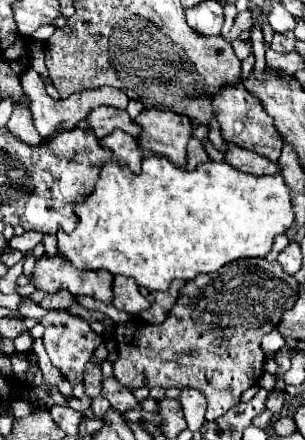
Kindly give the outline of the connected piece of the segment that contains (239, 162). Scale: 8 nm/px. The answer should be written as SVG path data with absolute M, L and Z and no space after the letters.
M227 143L227 151L225 151L225 163L229 163L231 167L235 167L237 171L243 171L243 173L251 173L251 175L275 175L279 173L279 165L277 163L271 163L269 159L261 157L259 153L255 151L247 151L247 149L241 149L233 143Z

